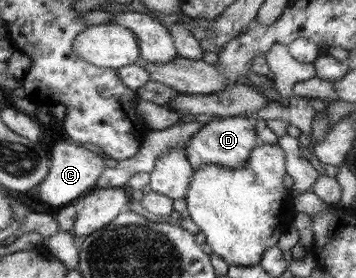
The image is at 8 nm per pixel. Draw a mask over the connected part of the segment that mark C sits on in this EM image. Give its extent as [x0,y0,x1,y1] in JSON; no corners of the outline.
[37,140,106,207]

